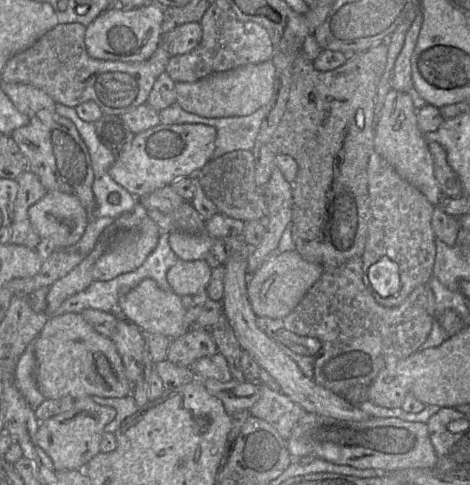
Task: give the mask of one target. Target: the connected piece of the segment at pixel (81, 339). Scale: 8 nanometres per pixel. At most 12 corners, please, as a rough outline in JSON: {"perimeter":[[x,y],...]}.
{"perimeter":[[80,313],[34,342],[46,399],[131,395],[116,345]]}

